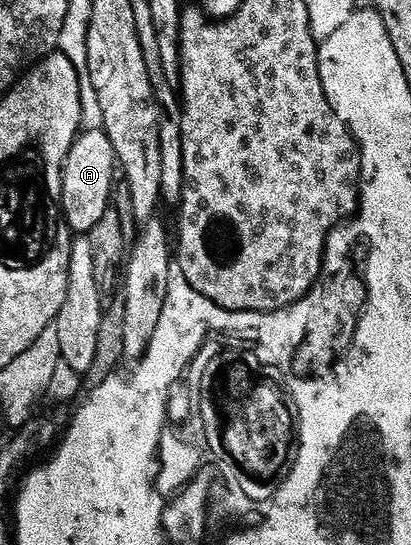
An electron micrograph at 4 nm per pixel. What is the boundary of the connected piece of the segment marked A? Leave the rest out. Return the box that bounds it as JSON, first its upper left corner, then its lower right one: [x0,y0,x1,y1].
[62,128,116,235]

